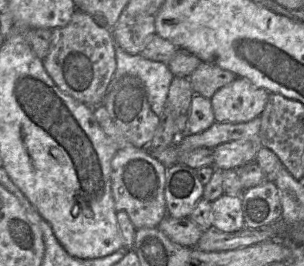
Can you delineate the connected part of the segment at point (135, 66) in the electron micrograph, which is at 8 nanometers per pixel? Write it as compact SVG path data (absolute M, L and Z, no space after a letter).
M115 41L114 46L116 70L108 85L107 93L122 76L136 76L145 85L148 102L152 111L160 117L164 112L169 86L175 77L168 65L162 62L148 60L141 54L128 54Z

